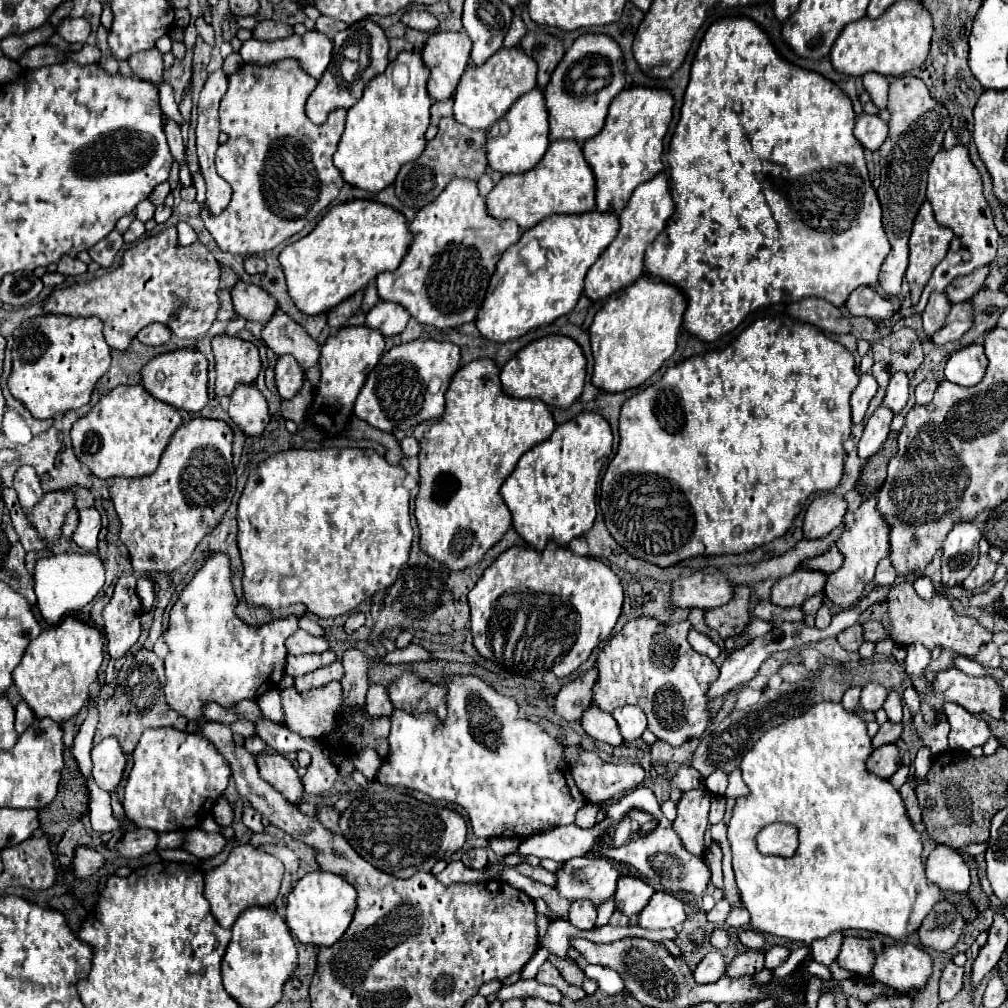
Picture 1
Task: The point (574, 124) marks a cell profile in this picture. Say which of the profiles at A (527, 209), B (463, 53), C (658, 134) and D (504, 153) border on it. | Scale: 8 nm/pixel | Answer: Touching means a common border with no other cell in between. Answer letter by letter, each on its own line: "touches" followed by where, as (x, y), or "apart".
A: touches (568, 139)
B: apart
C: touches (604, 120)
D: touches (547, 116)

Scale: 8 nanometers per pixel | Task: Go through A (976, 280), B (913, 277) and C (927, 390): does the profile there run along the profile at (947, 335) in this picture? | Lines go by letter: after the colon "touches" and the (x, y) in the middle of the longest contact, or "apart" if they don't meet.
A: touches (960, 302)
B: apart
C: apart

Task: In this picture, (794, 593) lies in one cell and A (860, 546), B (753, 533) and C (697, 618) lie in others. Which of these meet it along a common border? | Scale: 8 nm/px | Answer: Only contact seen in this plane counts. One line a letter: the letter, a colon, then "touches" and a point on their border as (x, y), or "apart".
A: touches (825, 583)
B: apart
C: apart

